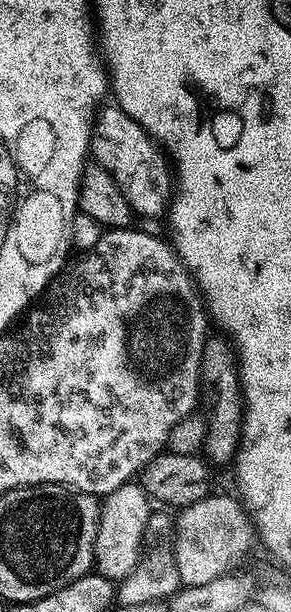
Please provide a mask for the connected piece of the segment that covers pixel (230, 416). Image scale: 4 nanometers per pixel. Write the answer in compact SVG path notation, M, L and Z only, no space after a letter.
M207 335L202 351L202 383L201 387L210 391L210 412L206 422L206 442L204 445L204 456L207 461L215 465L229 465L237 457L238 446L242 443L242 423L246 420L246 399L242 396L242 378L238 372L238 357L236 349L225 335Z

